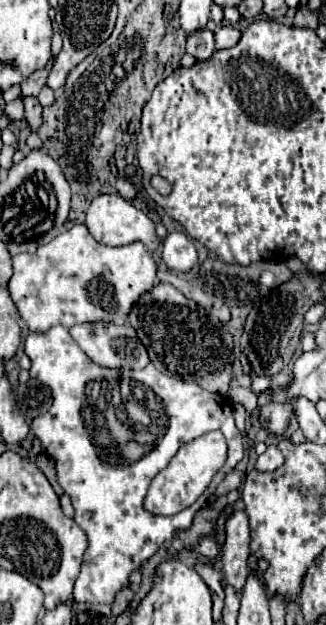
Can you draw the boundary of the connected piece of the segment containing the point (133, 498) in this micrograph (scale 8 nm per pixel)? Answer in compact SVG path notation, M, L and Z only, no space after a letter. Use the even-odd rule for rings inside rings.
M56 325L44 333L30 333L24 341L24 349L32 361L30 377L48 385L54 399L50 411L32 421L32 433L56 461L58 483L70 495L76 509L74 521L88 537L88 549L82 559L82 571L76 579L72 601L112 603L114 595L128 585L128 575L148 561L160 545L170 541L176 531L188 529L194 513L214 495L222 477L242 461L244 449L240 431L234 425L232 405L228 399L208 393L200 385L192 385L192 381L172 379L160 373L154 365L142 371L128 369L124 393L122 371L96 365L80 351L64 325ZM88 381L96 381L92 393L86 389ZM128 403L140 405L150 417L150 423L134 423L126 413ZM108 409L114 409L114 413ZM102 425L110 429L112 437L102 437ZM216 429L224 433L228 443L224 471L218 471L202 497L184 511L170 517L146 513L142 501L148 485L168 465L180 445Z

